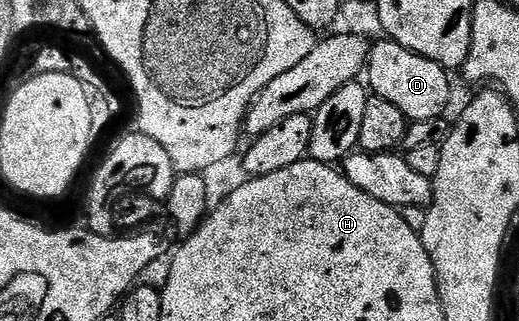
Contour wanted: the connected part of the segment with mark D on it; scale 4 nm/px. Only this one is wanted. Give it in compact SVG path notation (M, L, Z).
M381 38L378 44L374 43L369 50L369 62L367 65L368 87L372 95L379 98L387 98L387 102L392 102L394 106L399 106L403 114L410 122L414 120L440 120L446 115L445 107L449 104L449 76L446 69L439 67L431 58L423 58L403 46L399 46L395 41L388 38Z

